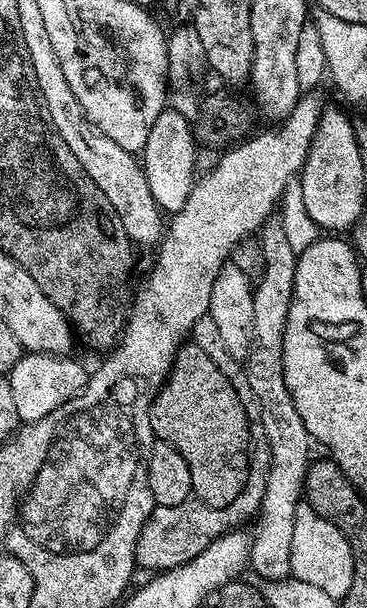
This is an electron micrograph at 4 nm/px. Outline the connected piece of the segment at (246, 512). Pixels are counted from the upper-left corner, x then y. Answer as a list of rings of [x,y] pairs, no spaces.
[[[211,315],[198,319],[198,323],[194,323],[190,341],[191,344],[202,347],[202,351],[206,351],[206,355],[210,355],[210,359],[214,359],[218,371],[222,371],[222,375],[226,375],[226,379],[230,379],[238,399],[244,402],[250,438],[248,478],[238,499],[234,499],[234,503],[230,503],[226,507],[210,507],[203,505],[201,501],[189,499],[174,507],[163,507],[159,511],[153,511],[146,519],[136,544],[136,564],[141,570],[163,571],[178,567],[182,563],[190,563],[190,559],[202,555],[202,551],[206,551],[206,547],[210,547],[210,543],[214,543],[214,539],[218,539],[223,533],[239,530],[243,526],[240,524],[247,517],[255,518],[260,512],[260,504],[266,495],[266,479],[270,471],[272,456],[266,439],[266,427],[262,427],[260,408],[256,402],[254,390],[250,387],[250,379],[246,375],[244,366],[234,359],[234,355],[230,355],[228,344],[222,339],[218,323],[214,323]]]

